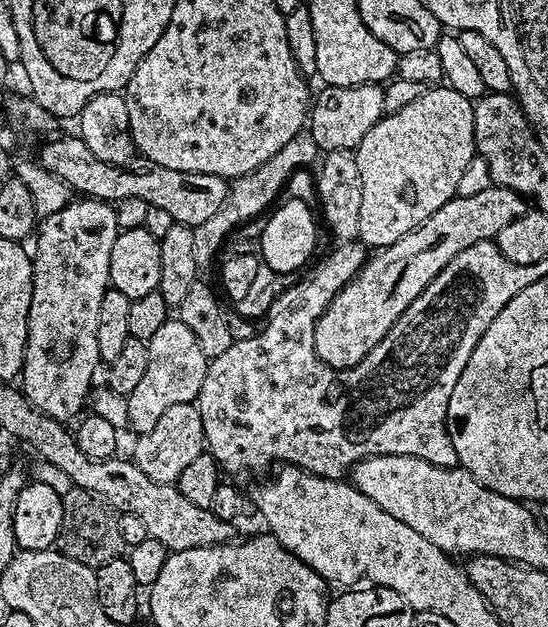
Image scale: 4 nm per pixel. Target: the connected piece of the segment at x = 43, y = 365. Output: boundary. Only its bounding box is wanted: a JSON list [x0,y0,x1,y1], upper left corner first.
[19,197,118,423]

